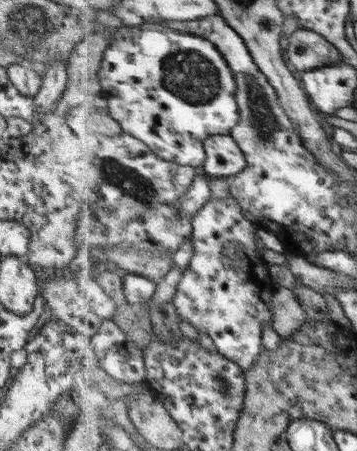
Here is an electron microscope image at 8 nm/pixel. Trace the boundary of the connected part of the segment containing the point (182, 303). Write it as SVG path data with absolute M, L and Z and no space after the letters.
M233 195L224 199L213 198L193 220L197 252L193 256L191 265L185 271L173 303L182 318L197 330L208 333L214 340L218 351L223 353L227 359L241 365L247 372L253 369L261 359L261 353L265 349L263 343L265 329L275 326L275 294L278 293L278 283L271 276L272 264L267 263L263 258L264 245L257 233L259 227L257 223L245 216L243 206Z

